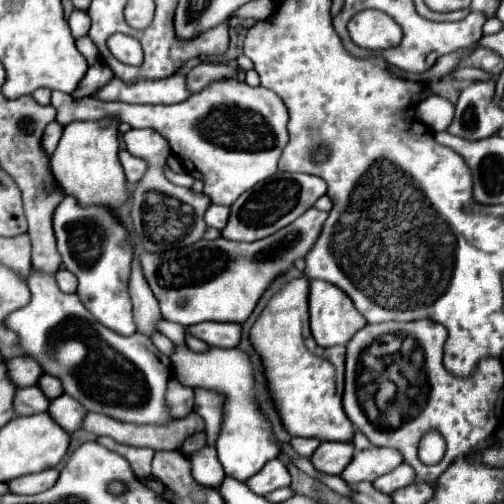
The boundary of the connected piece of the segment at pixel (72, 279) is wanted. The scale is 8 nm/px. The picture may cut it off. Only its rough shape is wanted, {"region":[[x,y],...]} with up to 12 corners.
{"region":[[67,269],[59,271],[57,285],[63,293],[77,291],[77,277]]}

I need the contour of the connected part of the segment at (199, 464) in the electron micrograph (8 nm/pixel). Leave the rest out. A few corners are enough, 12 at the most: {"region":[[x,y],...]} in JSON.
{"region":[[215,447],[179,453],[199,485],[219,489],[225,473]]}

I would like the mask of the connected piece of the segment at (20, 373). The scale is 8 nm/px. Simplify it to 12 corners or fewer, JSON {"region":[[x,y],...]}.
{"region":[[31,357],[5,361],[7,379],[19,389],[43,373]]}

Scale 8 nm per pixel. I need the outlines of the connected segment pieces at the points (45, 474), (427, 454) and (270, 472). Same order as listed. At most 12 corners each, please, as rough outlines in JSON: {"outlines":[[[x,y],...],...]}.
{"outlines":[[[57,469],[9,481],[11,493],[35,495],[55,485]],[[437,431],[423,437],[419,459],[438,463],[445,453],[446,443]],[[273,459],[247,487],[257,495],[291,483],[287,467]]]}

